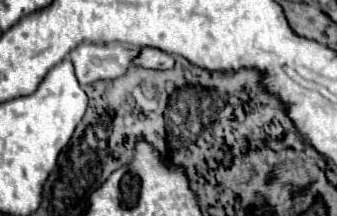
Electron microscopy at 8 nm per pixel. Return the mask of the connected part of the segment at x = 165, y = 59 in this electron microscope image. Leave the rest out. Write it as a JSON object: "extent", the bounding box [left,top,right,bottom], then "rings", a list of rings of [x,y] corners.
{"extent":[134,47,174,69],"rings":[[[144,47],[136,55],[134,63],[140,65],[140,67],[148,67],[148,69],[170,69],[174,65],[174,59],[172,59],[172,55],[160,51],[160,49]]]}

